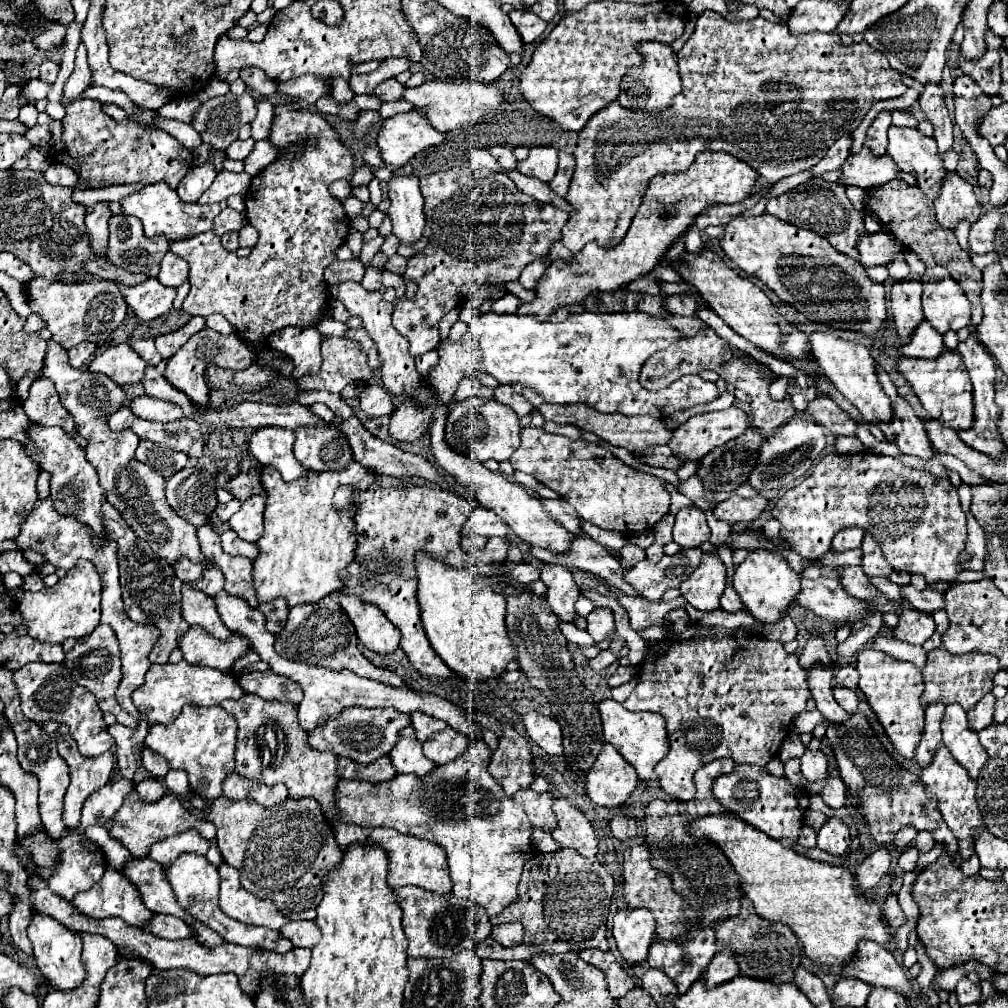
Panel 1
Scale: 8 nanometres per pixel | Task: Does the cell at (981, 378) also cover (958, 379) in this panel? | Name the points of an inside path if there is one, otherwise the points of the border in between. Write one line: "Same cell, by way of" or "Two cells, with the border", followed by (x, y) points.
Two cells, with the border (957, 351), (964, 362), (965, 370), (968, 371), (973, 385), (973, 423), (969, 429), (958, 432)

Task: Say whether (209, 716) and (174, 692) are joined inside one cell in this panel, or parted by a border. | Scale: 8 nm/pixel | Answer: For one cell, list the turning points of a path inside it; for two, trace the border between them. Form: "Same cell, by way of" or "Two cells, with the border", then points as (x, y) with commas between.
Two cells, with the border (149, 726), (171, 725), (173, 720), (176, 720), (178, 715), (180, 715), (184, 705), (197, 705), (200, 707), (220, 705)

